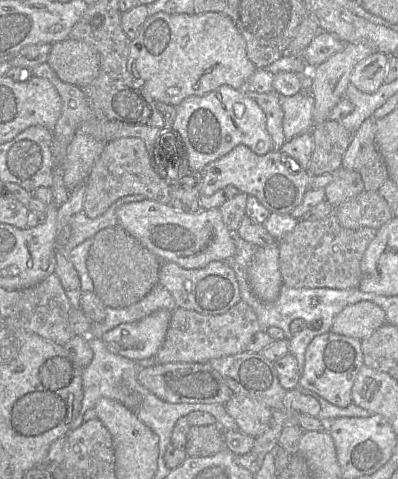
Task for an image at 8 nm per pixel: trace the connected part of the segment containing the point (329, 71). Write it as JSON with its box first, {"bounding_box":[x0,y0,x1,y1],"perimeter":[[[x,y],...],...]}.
{"bounding_box":[310,43,378,125],"perimeter":[[[347,43],[343,51],[335,53],[322,64],[312,69],[313,83],[310,92],[314,98],[313,123],[314,125],[329,119],[331,110],[338,102],[345,98],[345,91],[350,85],[350,76],[354,67],[373,53],[378,52],[372,47],[361,43]]]}

